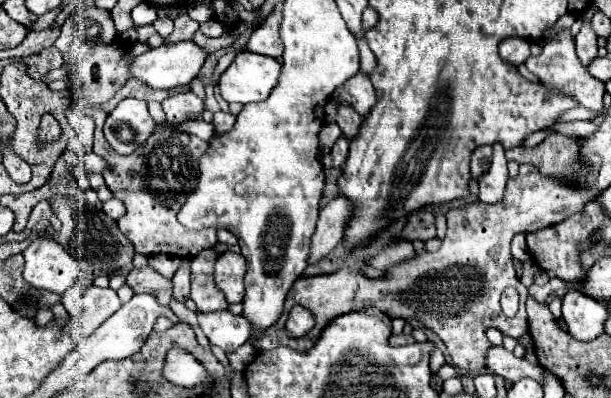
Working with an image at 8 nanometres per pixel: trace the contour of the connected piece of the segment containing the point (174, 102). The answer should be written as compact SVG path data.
M187 89L187 91L181 91L181 93L169 95L161 105L163 105L163 111L165 111L169 123L181 123L189 115L201 113L203 99L199 99L191 89Z

